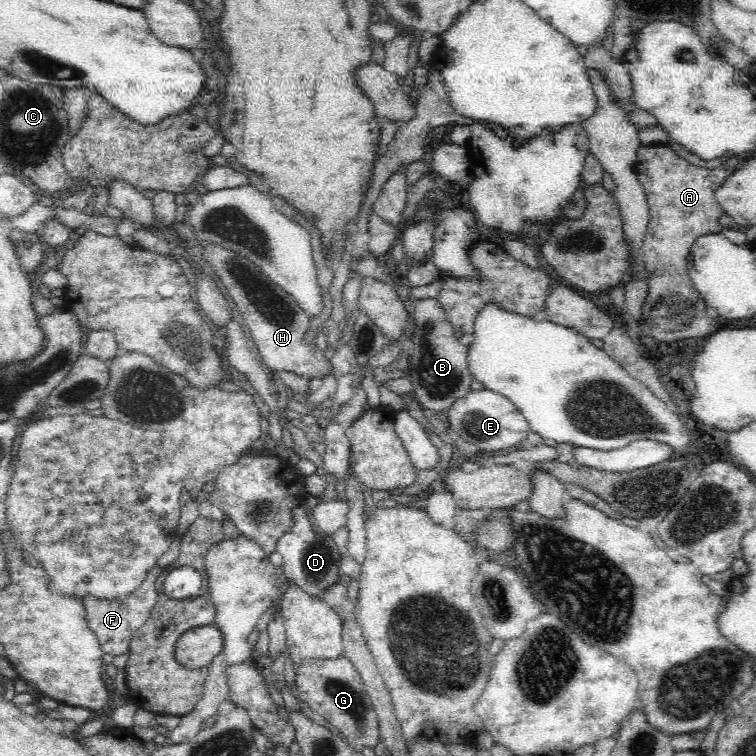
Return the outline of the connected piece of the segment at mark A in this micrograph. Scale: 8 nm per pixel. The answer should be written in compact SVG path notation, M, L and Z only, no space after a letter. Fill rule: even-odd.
M665 144L641 145L635 171L649 206L649 224L640 246L641 268L650 272L646 279L646 303L642 305L646 332L656 341L664 342L708 336L712 332L712 320L692 283L686 257L698 236L722 231L719 218L725 213L714 195L732 171L725 165L710 168L710 164L690 164Z

